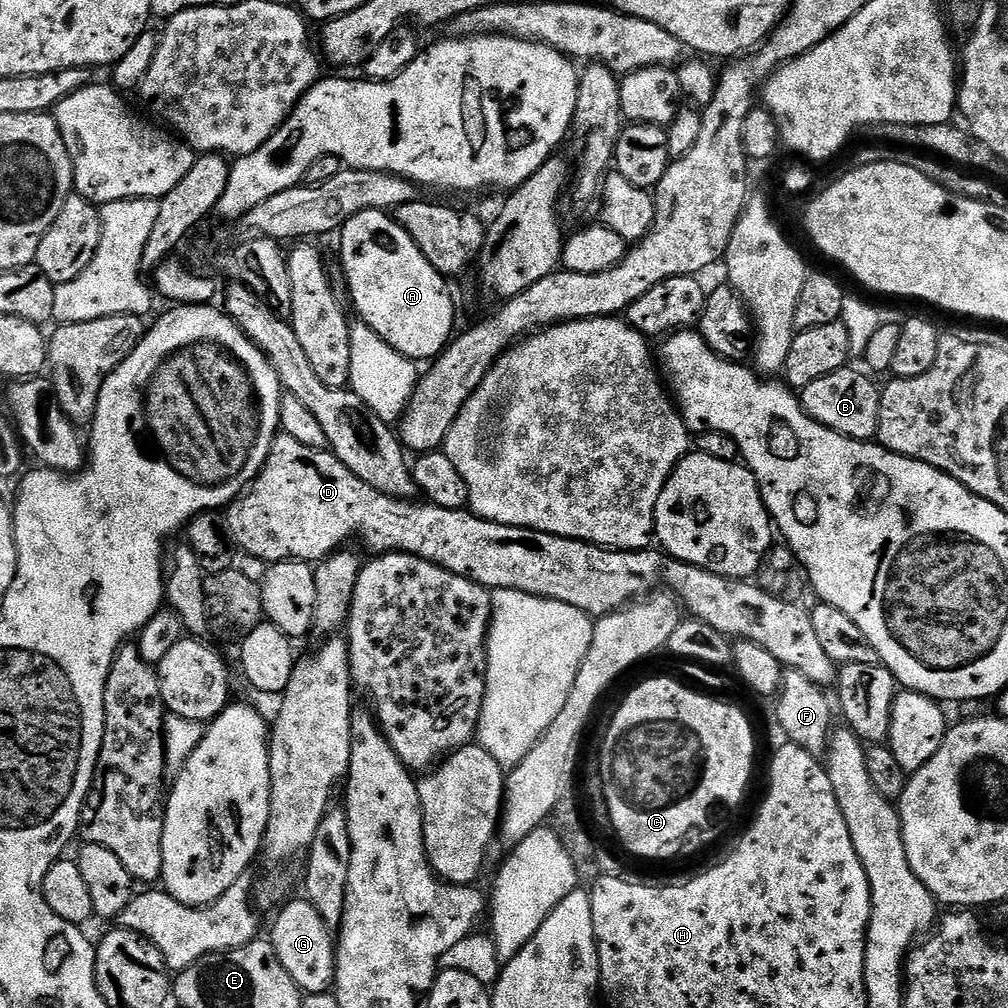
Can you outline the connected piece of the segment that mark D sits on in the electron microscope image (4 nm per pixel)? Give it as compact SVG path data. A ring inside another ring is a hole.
M280 434L277 435L272 452L259 476L252 481L239 500L228 505L226 519L230 534L236 540L237 549L241 553L249 552L256 560L268 560L264 562L269 565L274 565L279 560L319 562L333 552L341 551L347 545L344 544L347 540L357 536L364 540L369 553L405 552L411 556L426 558L426 562L434 562L434 566L442 566L450 570L450 574L470 578L483 588L518 590L531 596L566 602L566 606L574 606L593 618L620 611L633 600L657 591L663 585L660 583L665 580L668 583L665 585L680 597L680 603L689 617L706 622L706 626L714 626L714 630L718 630L723 636L735 638L737 641L749 640L762 646L762 650L770 650L770 654L778 658L780 665L798 674L806 674L810 682L821 686L837 683L838 666L830 658L830 654L826 654L815 634L811 611L807 607L799 608L788 600L779 600L779 595L756 584L755 588L752 582L728 580L693 564L673 560L660 550L621 552L538 530L490 522L468 508L446 510L437 504L412 503L416 502L399 496L387 496L374 490L369 484L362 482L362 478L355 476L331 451L302 446L302 442L295 438Z

